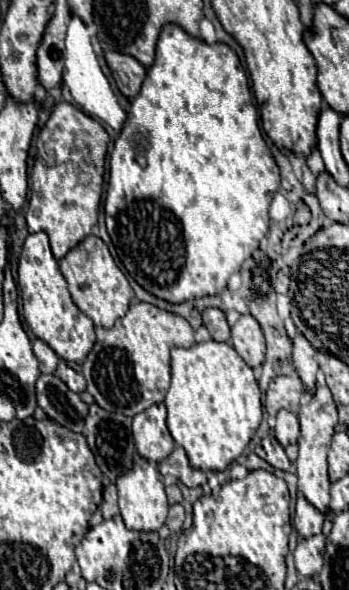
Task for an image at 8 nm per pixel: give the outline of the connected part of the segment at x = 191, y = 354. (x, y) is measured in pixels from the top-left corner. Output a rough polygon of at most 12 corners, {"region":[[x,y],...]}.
{"region":[[230,343],[170,351],[168,429],[224,471],[262,419]]}

